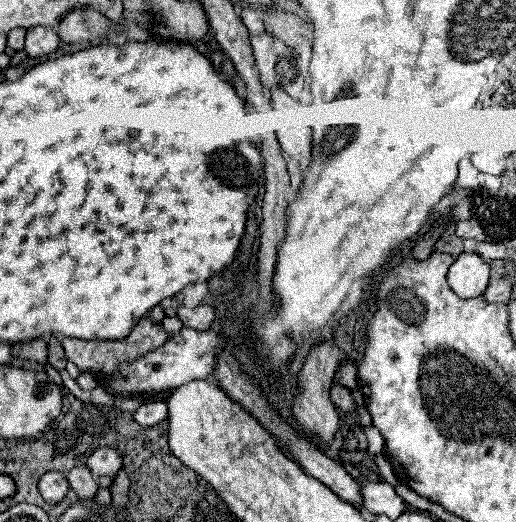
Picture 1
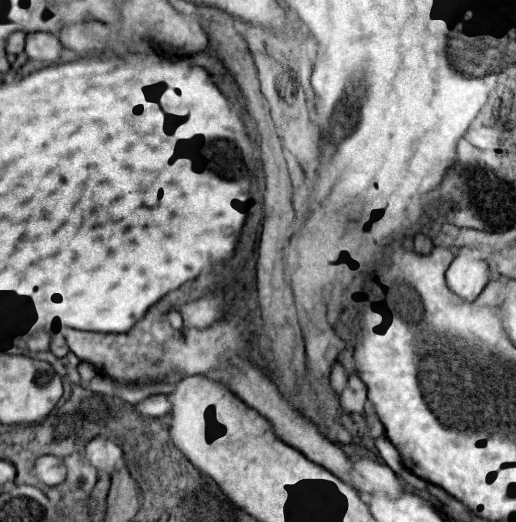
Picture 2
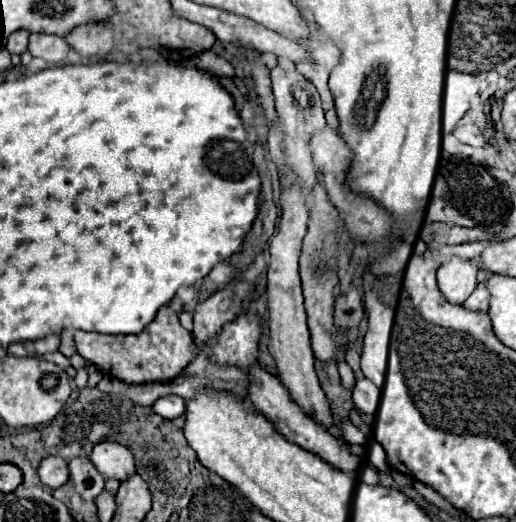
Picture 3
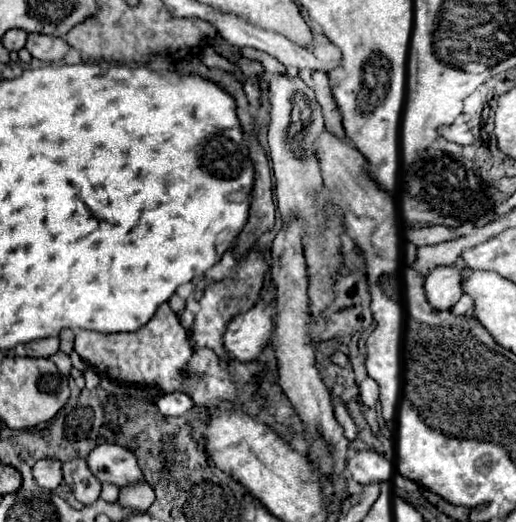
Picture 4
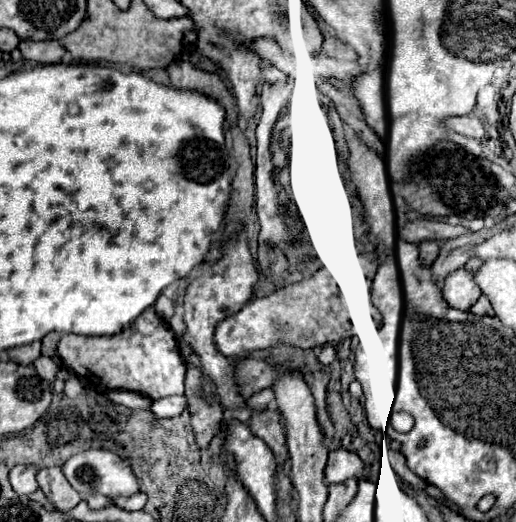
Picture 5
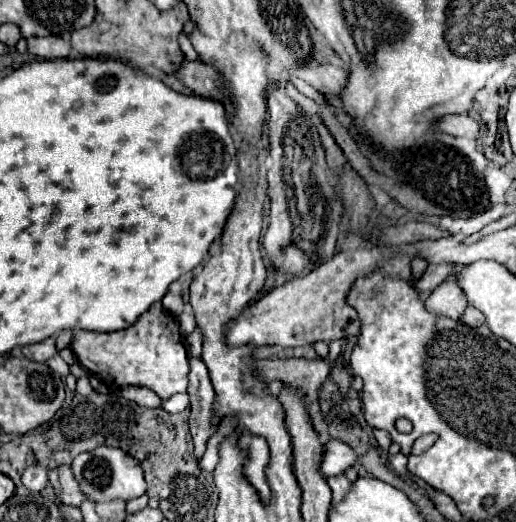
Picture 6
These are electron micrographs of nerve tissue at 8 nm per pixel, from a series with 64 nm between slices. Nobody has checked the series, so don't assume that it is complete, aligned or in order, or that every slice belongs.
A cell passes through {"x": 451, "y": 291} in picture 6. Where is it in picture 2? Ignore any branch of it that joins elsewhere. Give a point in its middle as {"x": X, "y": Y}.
{"x": 467, "y": 277}

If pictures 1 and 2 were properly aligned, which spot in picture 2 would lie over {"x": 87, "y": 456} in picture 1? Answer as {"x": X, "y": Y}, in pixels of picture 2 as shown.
{"x": 87, "y": 441}

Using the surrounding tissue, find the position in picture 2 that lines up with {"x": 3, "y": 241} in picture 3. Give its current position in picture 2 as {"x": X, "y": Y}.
{"x": 0, "y": 241}

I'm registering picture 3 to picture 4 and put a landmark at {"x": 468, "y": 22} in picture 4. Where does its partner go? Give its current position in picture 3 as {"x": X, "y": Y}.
{"x": 466, "y": 20}

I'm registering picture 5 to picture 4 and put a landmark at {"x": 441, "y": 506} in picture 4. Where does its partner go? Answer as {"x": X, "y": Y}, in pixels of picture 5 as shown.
{"x": 448, "y": 505}

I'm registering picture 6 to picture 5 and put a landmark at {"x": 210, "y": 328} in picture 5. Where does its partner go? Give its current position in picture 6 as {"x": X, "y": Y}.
{"x": 214, "y": 325}

